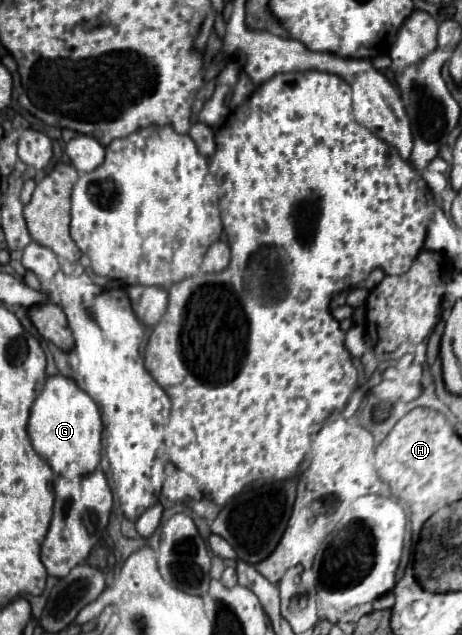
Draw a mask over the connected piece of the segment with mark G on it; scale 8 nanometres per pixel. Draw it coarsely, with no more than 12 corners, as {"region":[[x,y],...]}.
{"region":[[48,376],[28,434],[56,474],[100,462],[102,418],[72,378]]}

